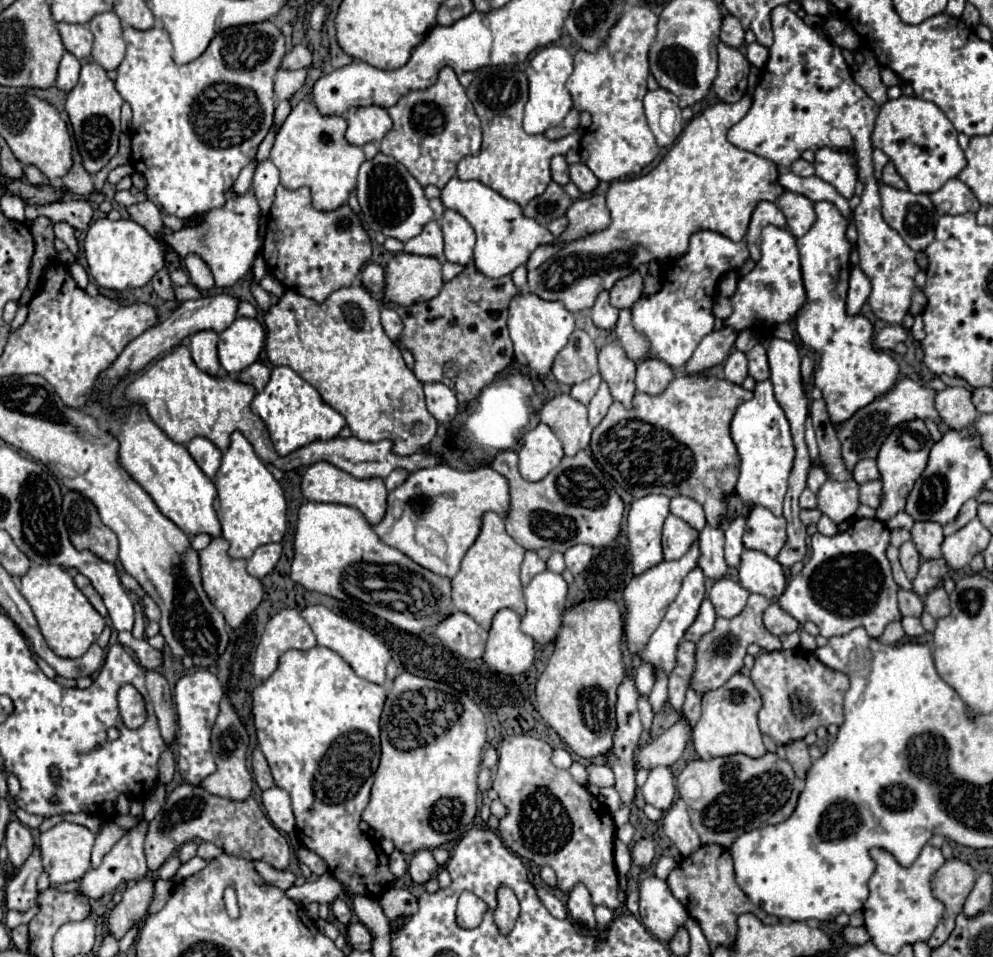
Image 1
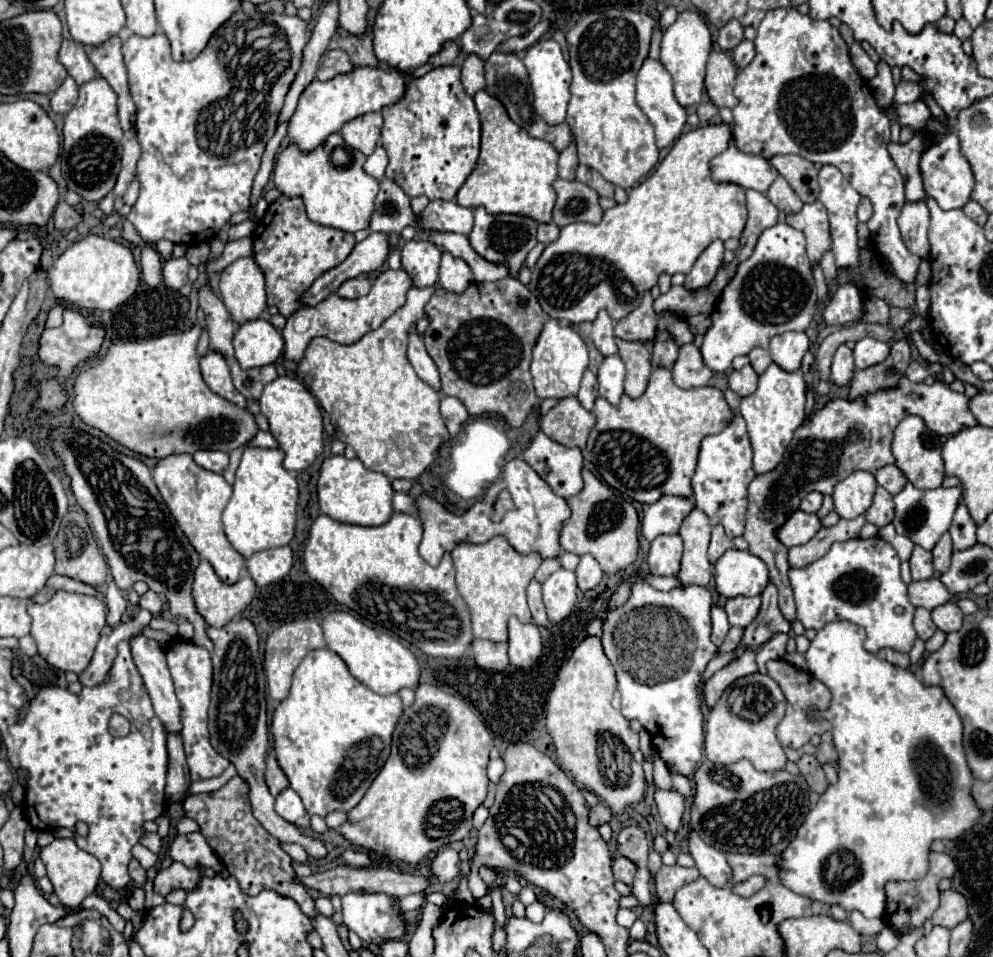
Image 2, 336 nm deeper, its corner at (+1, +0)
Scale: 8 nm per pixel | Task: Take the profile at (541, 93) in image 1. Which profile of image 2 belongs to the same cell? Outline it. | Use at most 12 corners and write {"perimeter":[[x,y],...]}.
{"perimeter":[[553,38],[527,48],[533,108],[547,124],[567,116],[571,66]]}

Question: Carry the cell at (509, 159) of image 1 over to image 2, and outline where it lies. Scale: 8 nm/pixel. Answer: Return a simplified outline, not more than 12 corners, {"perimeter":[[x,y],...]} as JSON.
{"perimeter":[[485,90],[457,202],[551,222],[559,152]]}

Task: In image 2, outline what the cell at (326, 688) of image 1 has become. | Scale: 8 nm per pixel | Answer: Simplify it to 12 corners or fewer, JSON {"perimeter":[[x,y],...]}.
{"perimeter":[[311,650],[273,712],[311,816],[351,812],[403,704]]}

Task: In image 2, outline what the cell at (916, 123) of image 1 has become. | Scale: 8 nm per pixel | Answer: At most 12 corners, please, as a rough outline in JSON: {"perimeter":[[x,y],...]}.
{"perimeter":[[933,116],[919,162],[927,196],[963,208],[975,180],[955,132]]}

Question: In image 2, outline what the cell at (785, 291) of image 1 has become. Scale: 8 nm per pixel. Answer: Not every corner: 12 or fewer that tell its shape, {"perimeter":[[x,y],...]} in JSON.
{"perimeter":[[781,220],[711,314],[713,372],[803,332],[815,314],[805,236]]}

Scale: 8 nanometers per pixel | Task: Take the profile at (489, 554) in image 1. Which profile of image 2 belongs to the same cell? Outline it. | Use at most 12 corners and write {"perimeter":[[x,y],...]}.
{"perimeter":[[505,536],[459,544],[457,588],[473,636],[507,640],[531,622],[525,588],[541,556]]}

